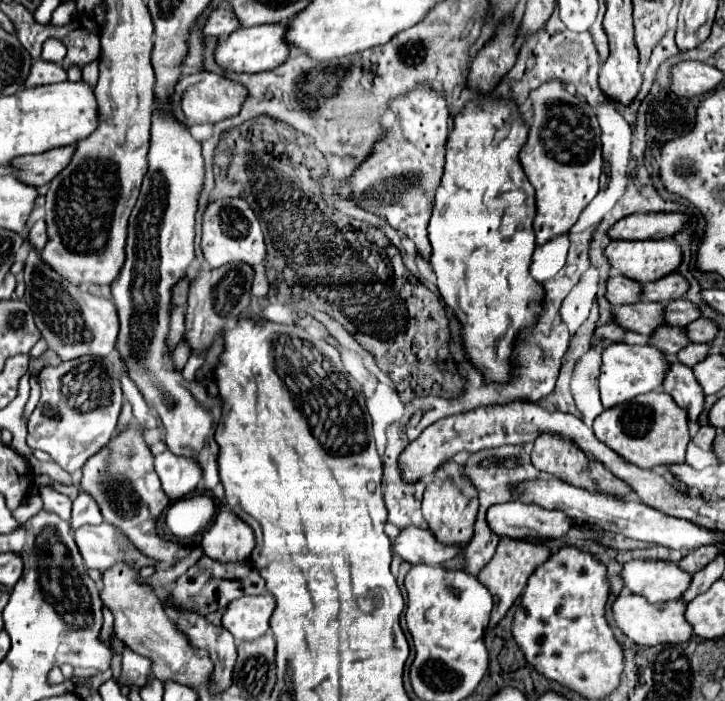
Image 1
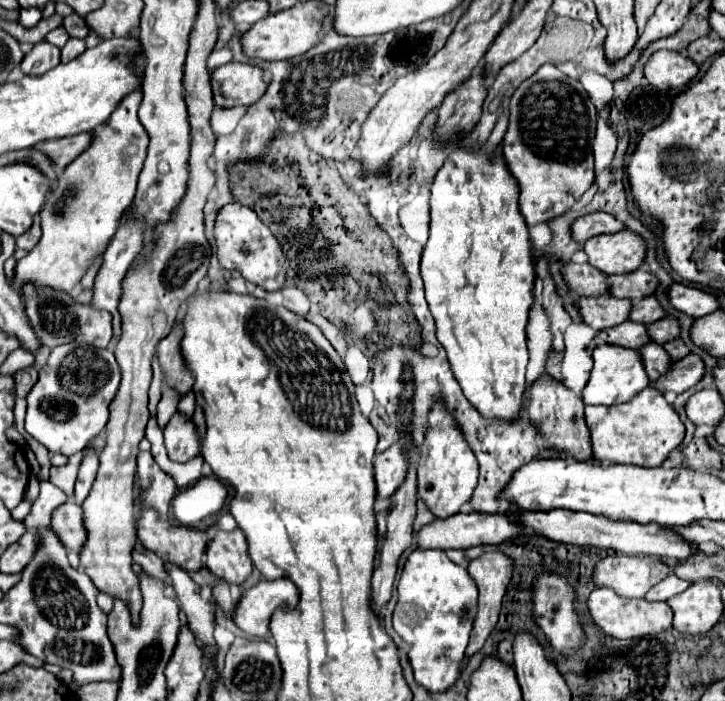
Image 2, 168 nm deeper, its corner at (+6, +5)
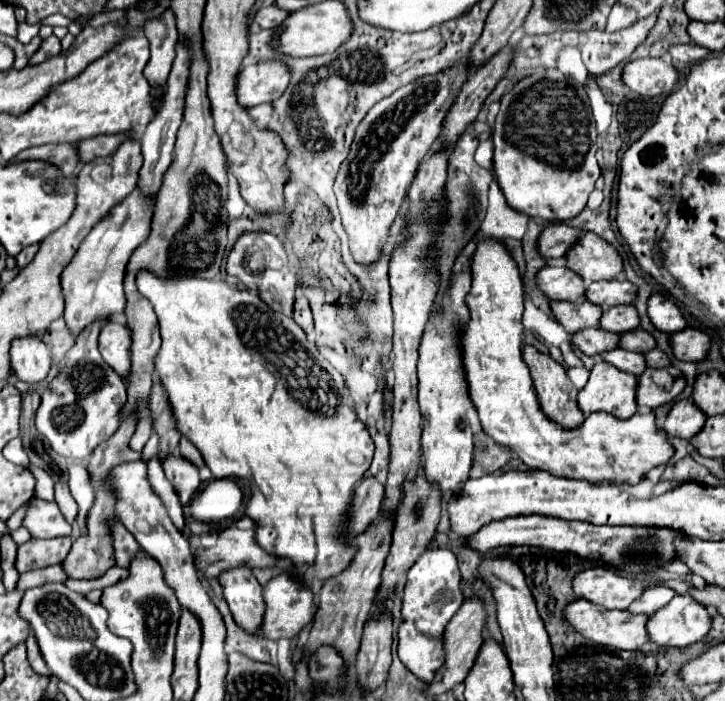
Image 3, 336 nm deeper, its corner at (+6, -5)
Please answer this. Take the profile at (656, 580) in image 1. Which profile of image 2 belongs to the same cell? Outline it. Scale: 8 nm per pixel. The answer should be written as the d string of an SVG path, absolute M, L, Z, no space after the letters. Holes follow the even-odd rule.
M610 554L594 568L594 584L612 588L624 598L644 598L666 576L668 566L654 556Z

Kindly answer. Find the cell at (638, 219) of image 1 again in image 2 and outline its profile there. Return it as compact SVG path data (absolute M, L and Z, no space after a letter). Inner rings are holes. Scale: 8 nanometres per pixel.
M594 212L594 214L586 214L582 218L578 218L574 224L572 224L572 236L576 242L586 242L588 238L592 236L598 236L598 234L616 234L620 230L626 230L626 226L614 218L612 214L608 212Z

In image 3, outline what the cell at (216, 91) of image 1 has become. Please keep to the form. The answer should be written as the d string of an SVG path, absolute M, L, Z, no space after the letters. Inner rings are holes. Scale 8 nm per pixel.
M266 60L246 66L238 74L238 102L246 108L274 102L290 84L290 68L280 60Z

